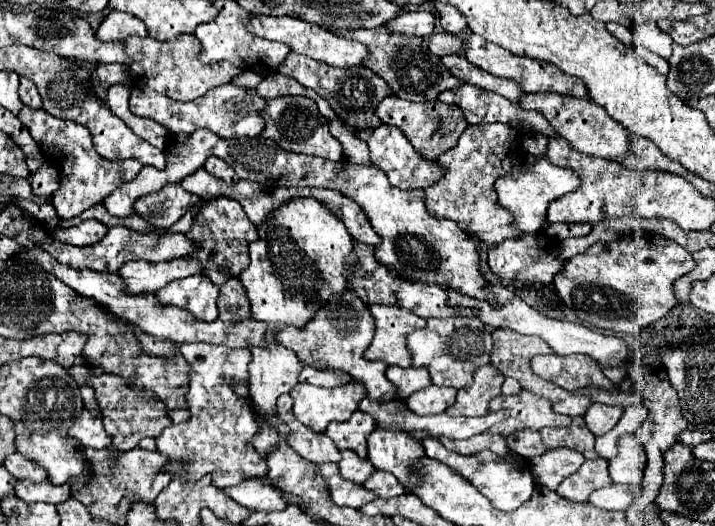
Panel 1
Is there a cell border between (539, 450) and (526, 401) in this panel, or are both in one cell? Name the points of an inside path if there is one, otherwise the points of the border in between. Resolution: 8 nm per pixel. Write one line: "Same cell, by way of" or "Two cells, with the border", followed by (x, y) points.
Two cells, with the border (506, 437), (509, 434), (513, 434), (513, 432), (517, 430), (535, 429), (541, 431)

